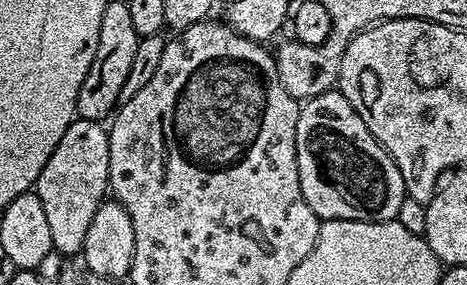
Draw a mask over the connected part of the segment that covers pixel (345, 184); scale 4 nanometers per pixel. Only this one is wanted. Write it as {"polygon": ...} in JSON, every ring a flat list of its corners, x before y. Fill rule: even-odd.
{"polygon":[[339,89,322,92,300,106,296,163,302,196,322,220,390,222,399,215,406,197,402,172]]}

